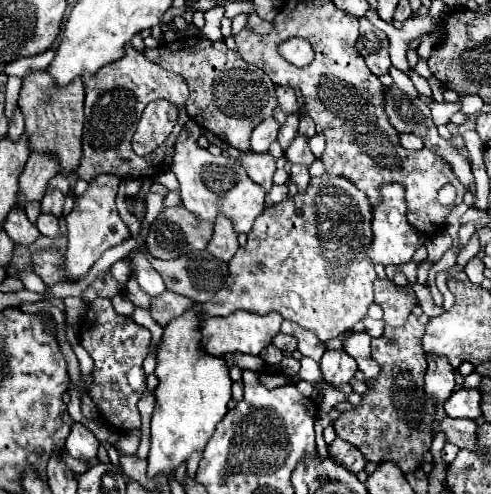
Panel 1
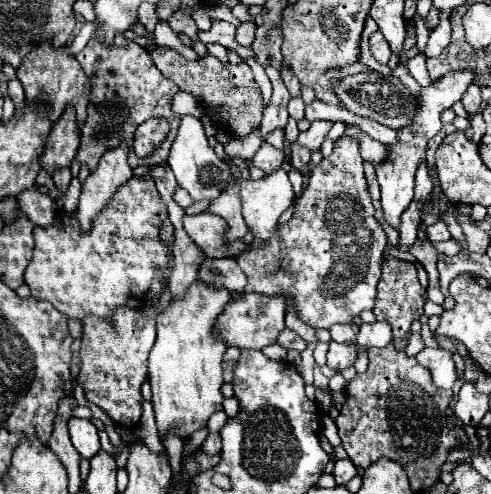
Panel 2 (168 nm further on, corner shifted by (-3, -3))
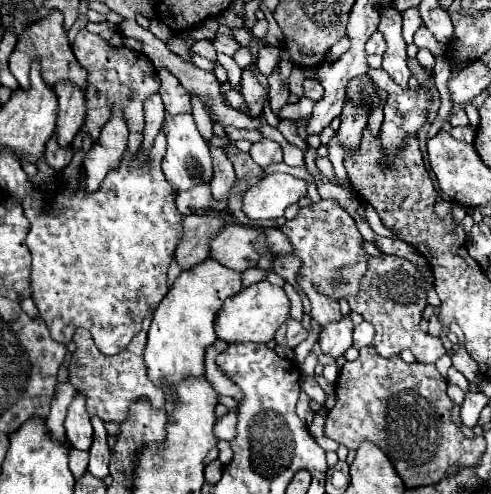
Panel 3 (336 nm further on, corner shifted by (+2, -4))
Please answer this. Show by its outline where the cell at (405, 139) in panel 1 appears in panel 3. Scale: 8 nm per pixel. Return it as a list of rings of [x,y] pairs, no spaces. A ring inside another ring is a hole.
[[[300,97],[298,103],[288,103],[282,107],[280,111],[280,119],[292,119],[292,121],[298,121],[298,119],[306,119],[312,115],[312,107],[314,107],[314,101],[308,99],[308,97]]]

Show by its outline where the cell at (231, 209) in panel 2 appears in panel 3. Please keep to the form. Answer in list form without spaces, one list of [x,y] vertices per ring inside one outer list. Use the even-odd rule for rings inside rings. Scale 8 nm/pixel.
[[[210,149],[210,153],[212,153],[212,163],[214,163],[214,177],[210,181],[212,195],[216,201],[228,201],[230,191],[236,183],[234,167],[230,159],[226,157],[224,149]]]

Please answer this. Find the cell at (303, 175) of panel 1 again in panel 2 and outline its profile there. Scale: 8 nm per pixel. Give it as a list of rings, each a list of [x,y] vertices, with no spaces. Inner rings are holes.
[[[293,142],[293,146],[291,146],[291,150],[293,150],[293,168],[295,170],[301,170],[305,164],[309,164],[309,160],[311,160],[311,152],[303,146],[299,146],[297,142]]]

